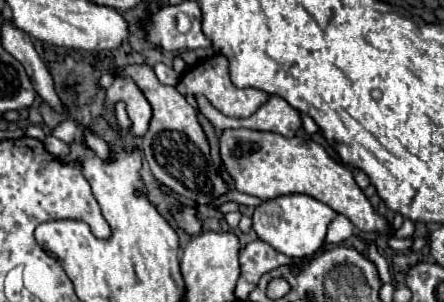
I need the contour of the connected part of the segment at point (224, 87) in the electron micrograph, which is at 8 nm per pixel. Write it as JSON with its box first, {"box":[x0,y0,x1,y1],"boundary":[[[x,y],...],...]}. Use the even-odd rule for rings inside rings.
{"box":[177,55,269,117],"boundary":[[[215,55],[207,61],[201,61],[195,67],[191,67],[191,71],[187,71],[181,77],[177,89],[181,95],[205,95],[211,101],[211,105],[227,117],[249,117],[269,99],[269,95],[265,91],[239,89],[233,85],[229,79],[229,61],[225,55]]]}

